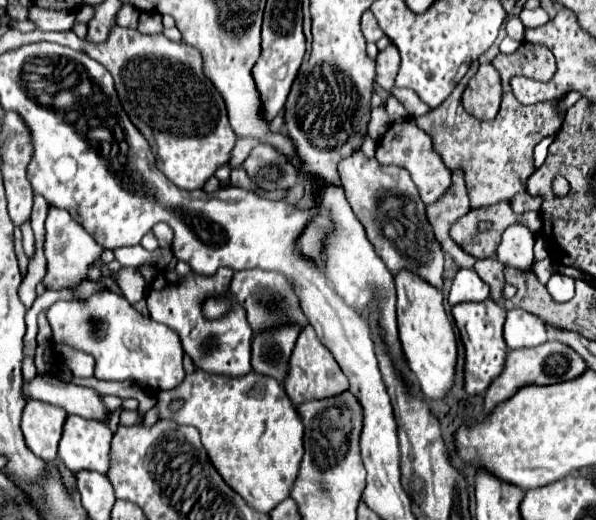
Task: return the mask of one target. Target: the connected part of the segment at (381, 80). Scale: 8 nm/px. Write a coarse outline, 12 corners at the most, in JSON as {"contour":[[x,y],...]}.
{"contour":[[387,47],[377,55],[375,81],[387,91],[399,71],[399,51]]}

